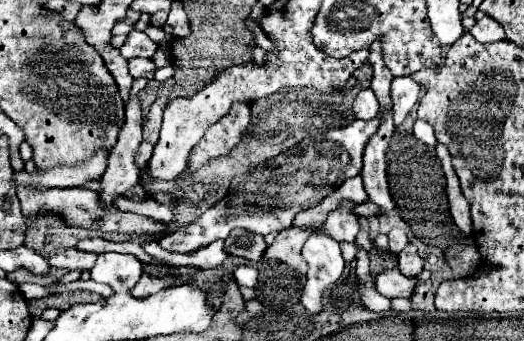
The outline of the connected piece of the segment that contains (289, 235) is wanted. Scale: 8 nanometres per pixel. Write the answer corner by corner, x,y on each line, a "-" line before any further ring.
323,223
319,225
313,225
309,229
297,229
297,227
291,227
291,229
285,229
285,231
279,231
277,239
273,241
273,245
269,245
265,249
265,259
275,259
279,263
285,263
289,267
293,267
293,271
297,273
307,273
307,265
301,257
301,247
303,243
307,241
309,233
317,227
323,227

